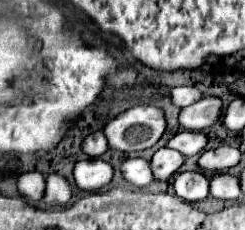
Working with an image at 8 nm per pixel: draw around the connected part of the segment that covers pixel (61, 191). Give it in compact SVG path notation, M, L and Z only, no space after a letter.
M49 174L45 194L43 194L43 202L49 206L63 206L69 202L69 198L71 198L69 182L59 174Z

